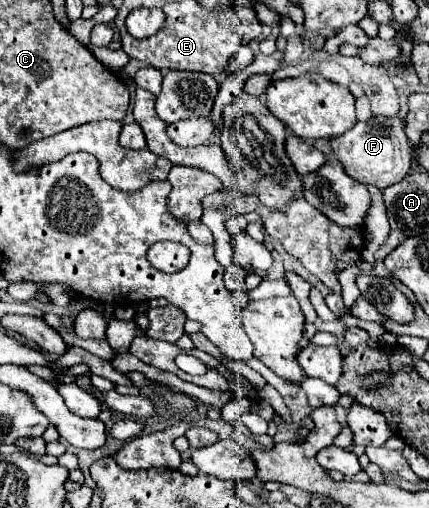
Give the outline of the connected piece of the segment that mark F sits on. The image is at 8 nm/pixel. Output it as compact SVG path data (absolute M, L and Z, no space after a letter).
M379 115L371 117L369 121L359 121L351 131L331 139L331 149L345 167L347 175L365 185L375 185L379 189L385 189L389 185L399 183L409 173L411 145L405 135L405 121L397 115L395 117Z

